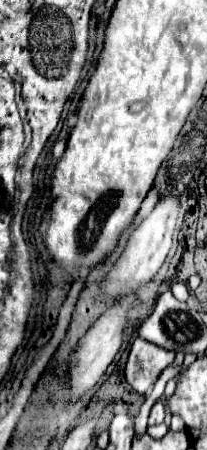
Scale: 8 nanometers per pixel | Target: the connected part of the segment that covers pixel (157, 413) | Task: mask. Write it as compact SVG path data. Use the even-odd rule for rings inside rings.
M157 400L155 406L151 408L151 414L149 414L149 426L161 424L163 418L165 418L165 404L163 404L163 400Z

